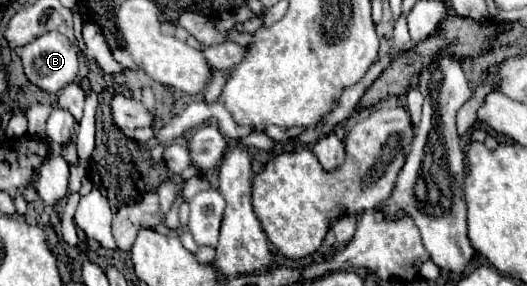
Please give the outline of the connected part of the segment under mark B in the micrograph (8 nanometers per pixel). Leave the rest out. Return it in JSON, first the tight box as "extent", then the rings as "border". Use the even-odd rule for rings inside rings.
{"extent":[22,32,78,92],"border":[[[50,32],[22,48],[26,78],[46,90],[60,92],[78,74],[78,52],[64,34]]]}

